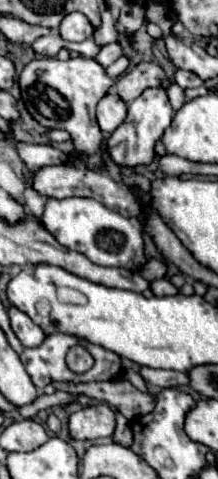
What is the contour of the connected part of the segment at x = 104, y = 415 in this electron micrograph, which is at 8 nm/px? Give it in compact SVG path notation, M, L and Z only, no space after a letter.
M105 405L83 407L69 417L69 435L73 439L99 439L111 437L115 431L115 411Z

